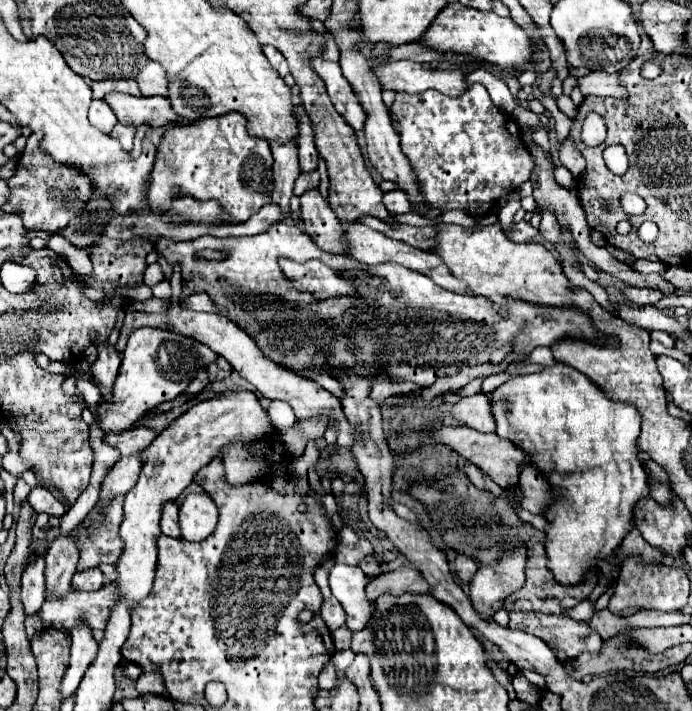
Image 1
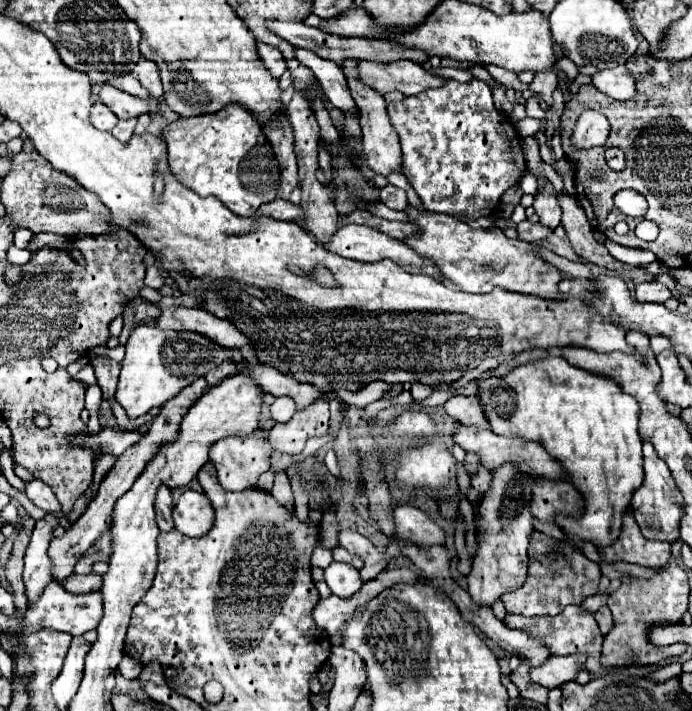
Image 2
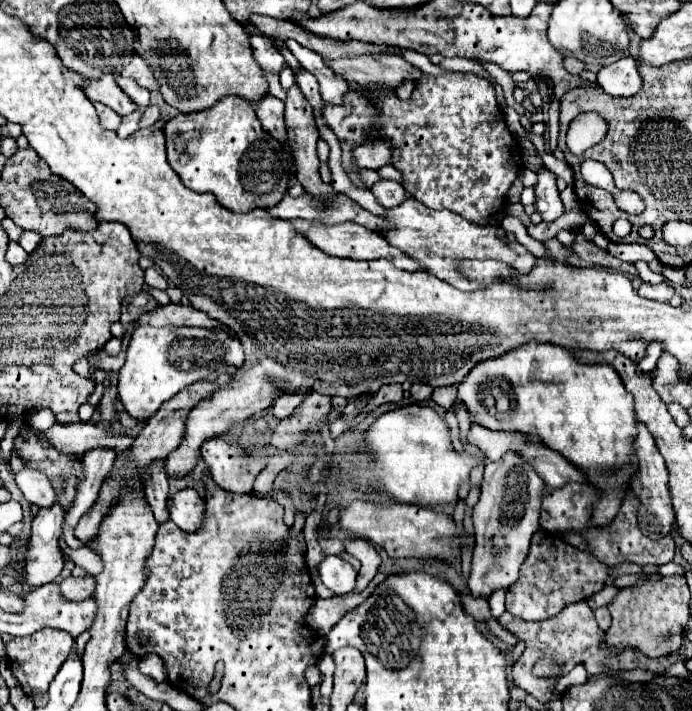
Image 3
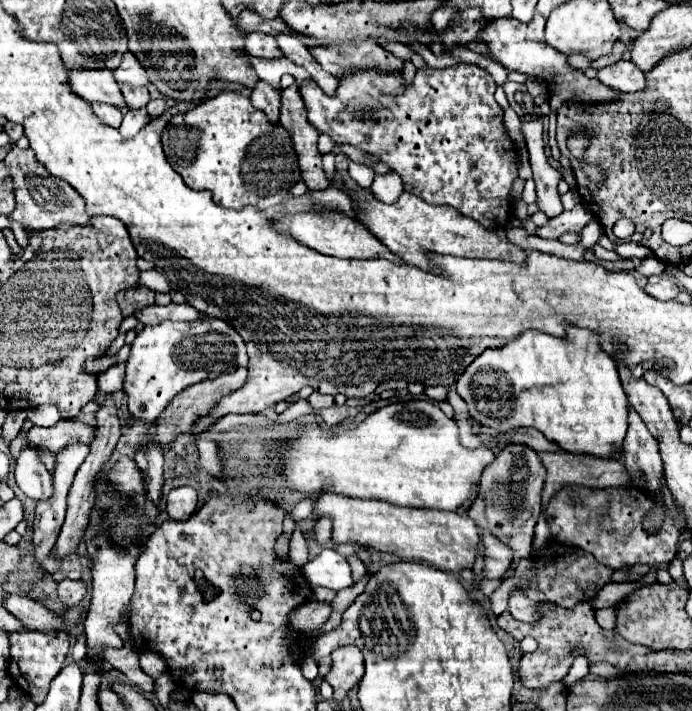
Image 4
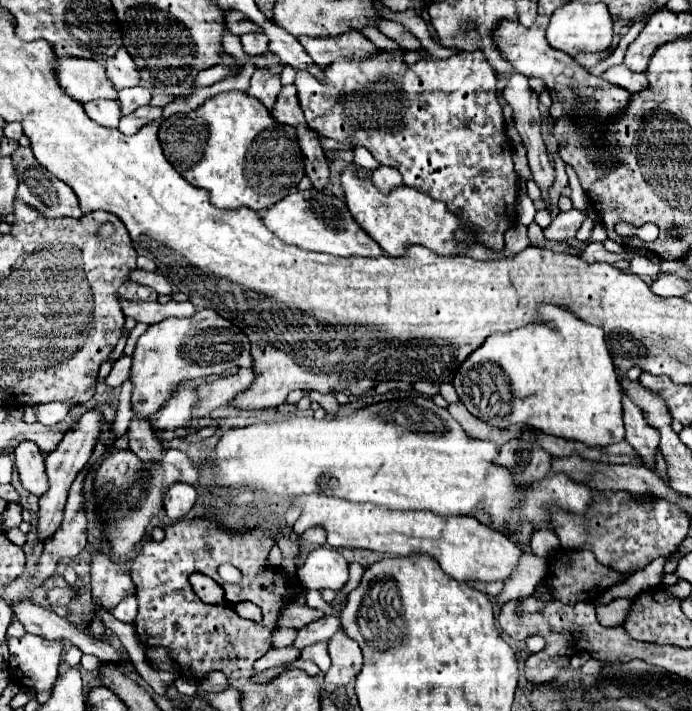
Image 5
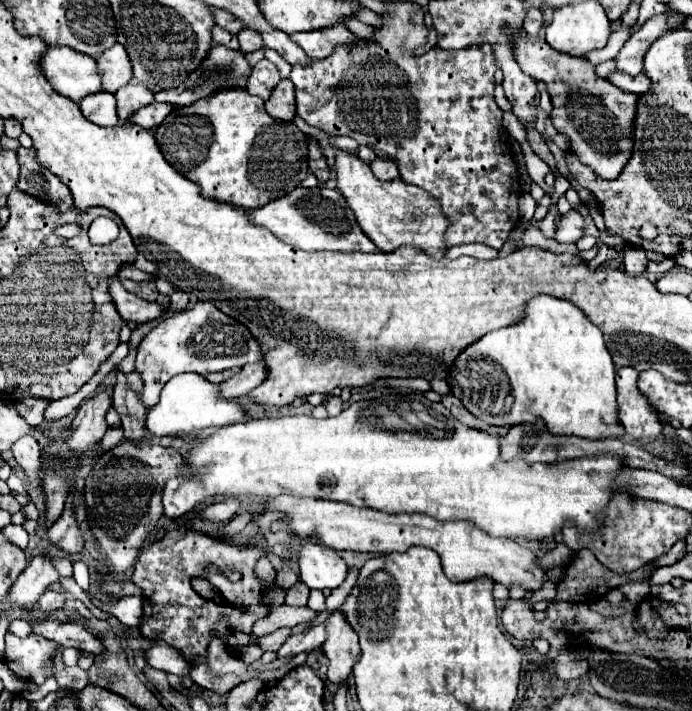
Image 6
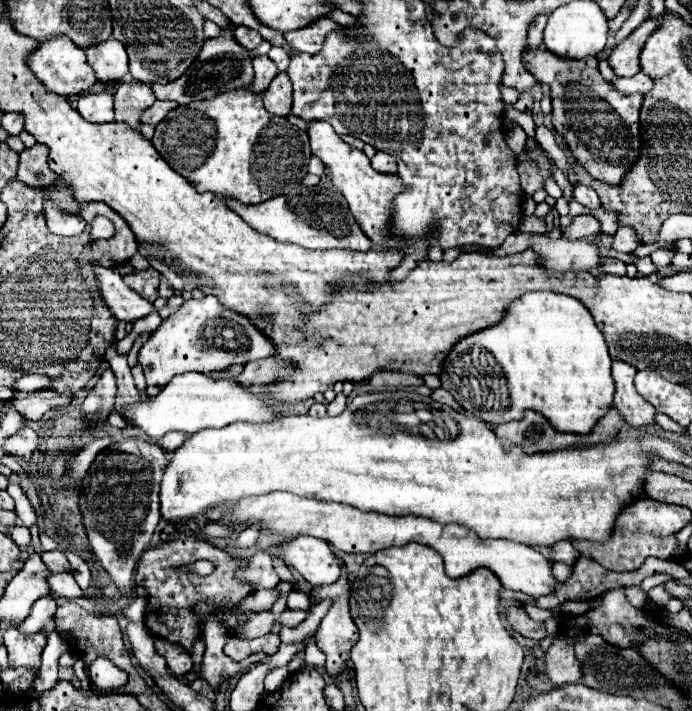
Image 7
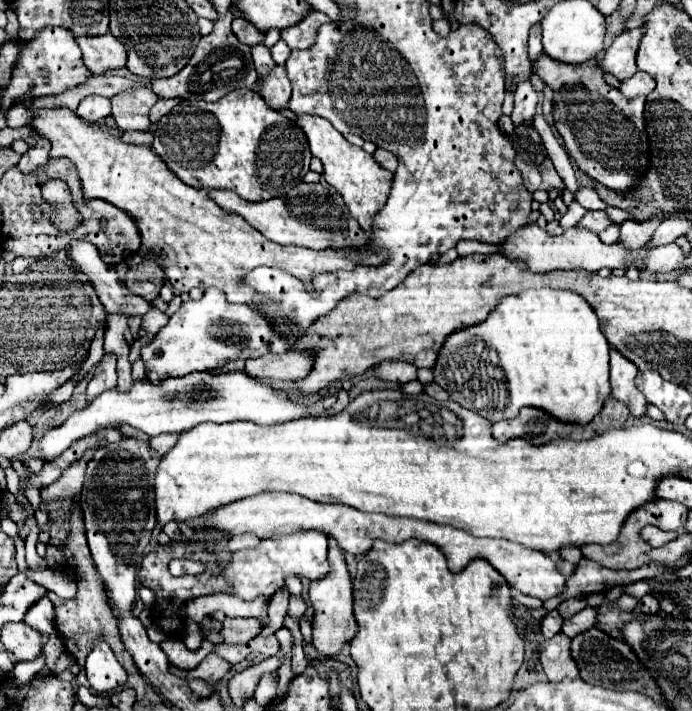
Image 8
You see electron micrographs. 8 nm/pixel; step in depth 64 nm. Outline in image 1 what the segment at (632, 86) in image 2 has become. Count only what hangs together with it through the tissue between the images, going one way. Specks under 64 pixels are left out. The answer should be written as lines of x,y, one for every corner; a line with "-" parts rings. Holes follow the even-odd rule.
604,70
590,72
588,76
578,78
578,86
584,96
594,94
594,96
614,96
614,98
628,98
626,86
620,82
620,74
610,74

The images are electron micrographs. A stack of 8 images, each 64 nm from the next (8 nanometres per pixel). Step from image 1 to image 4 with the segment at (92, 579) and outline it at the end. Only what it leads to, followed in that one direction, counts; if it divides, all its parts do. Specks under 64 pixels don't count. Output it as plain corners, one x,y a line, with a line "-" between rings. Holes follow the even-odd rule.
62,580
60,584
58,584
58,588
56,588
56,596
58,596
58,600
64,604
64,606
74,606
74,604
78,604
80,600
82,600
82,596
84,596
84,592
86,592
86,586
84,586
84,582
82,580

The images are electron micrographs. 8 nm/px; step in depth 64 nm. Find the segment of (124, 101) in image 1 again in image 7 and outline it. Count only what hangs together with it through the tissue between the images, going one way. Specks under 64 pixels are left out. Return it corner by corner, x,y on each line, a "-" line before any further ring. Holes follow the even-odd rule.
52,36
52,38
40,42
30,52
26,64
34,72
34,76
44,84
44,88
48,92
54,92
54,94
60,94
60,96
80,94
82,90
90,88
96,82
96,76
94,76
92,68
88,68
84,50
76,44
72,44
72,40
68,36

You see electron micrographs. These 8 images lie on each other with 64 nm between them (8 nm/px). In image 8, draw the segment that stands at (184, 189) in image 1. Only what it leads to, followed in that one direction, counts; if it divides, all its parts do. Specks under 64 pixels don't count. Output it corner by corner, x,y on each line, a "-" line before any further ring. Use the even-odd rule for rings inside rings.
232,90
216,104
208,104
200,110
206,112
170,112
154,124
154,152
166,162
166,166
188,186
194,188
228,188
250,202
262,202
276,196
284,196
296,184
300,184
310,170
310,150
306,134
286,116
268,108
264,98
254,90
-
256,150
260,150
260,182
256,176

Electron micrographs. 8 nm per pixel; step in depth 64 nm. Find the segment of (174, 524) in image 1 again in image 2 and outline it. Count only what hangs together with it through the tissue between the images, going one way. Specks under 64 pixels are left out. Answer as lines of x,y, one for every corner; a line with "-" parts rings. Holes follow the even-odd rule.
158,486
156,490
156,522
158,522
158,528
160,530
170,530
174,524
172,524
172,508
174,508
174,502
172,502
172,496
170,496
170,488
168,486

